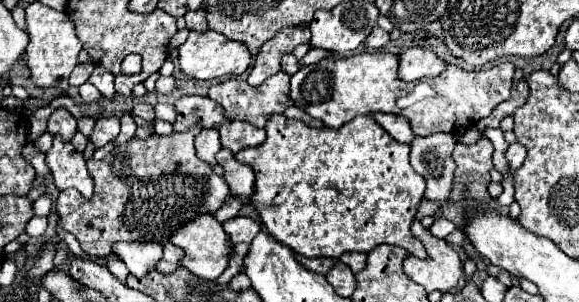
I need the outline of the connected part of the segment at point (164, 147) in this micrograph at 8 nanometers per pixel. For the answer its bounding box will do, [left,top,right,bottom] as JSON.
[57,125,229,257]

